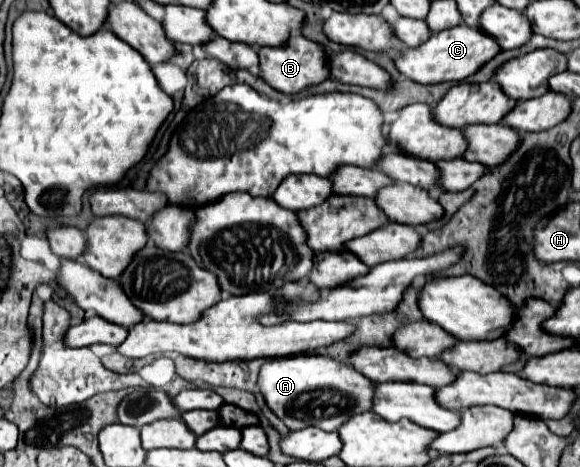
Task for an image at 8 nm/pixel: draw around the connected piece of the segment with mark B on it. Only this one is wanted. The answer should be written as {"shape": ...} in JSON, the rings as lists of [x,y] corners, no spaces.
{"shape":[[[302,34],[290,36],[284,48],[258,48],[262,80],[268,82],[274,90],[284,94],[298,94],[308,86],[316,86],[330,78],[330,68],[326,62],[326,52],[322,44],[316,44]]]}

